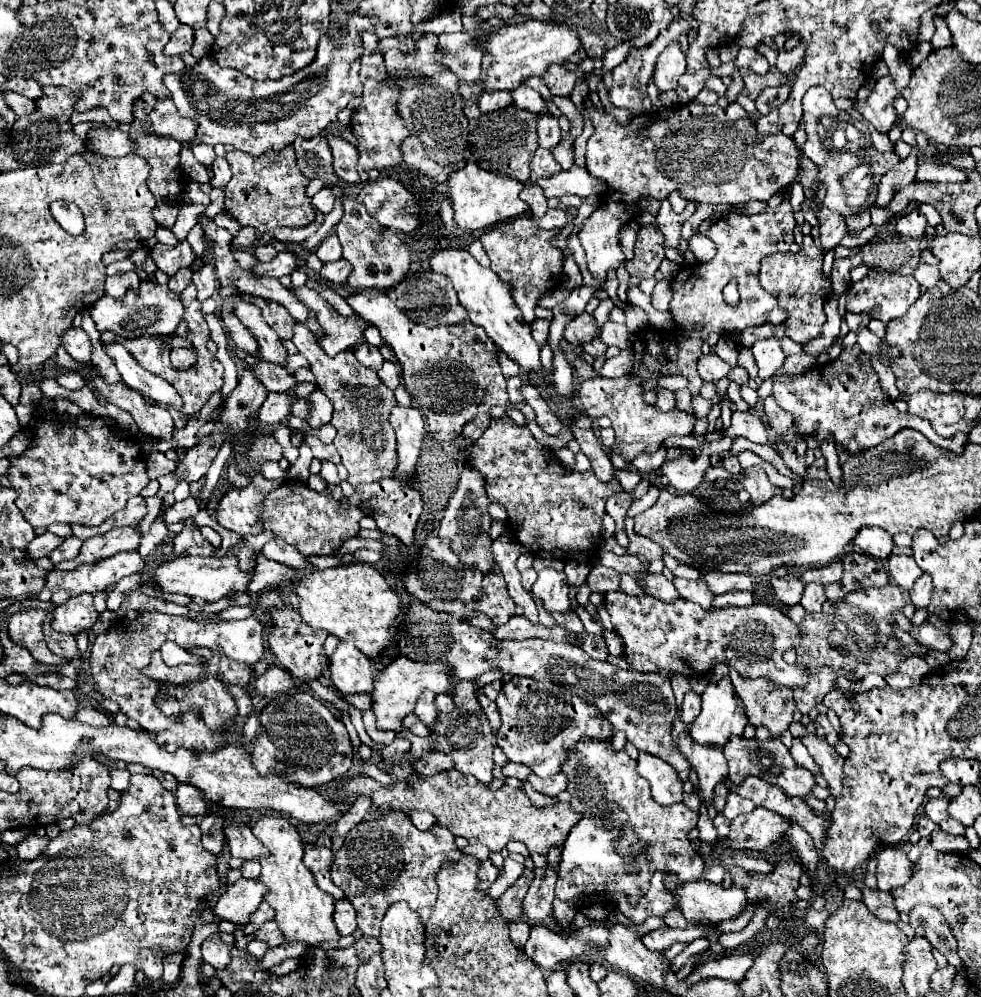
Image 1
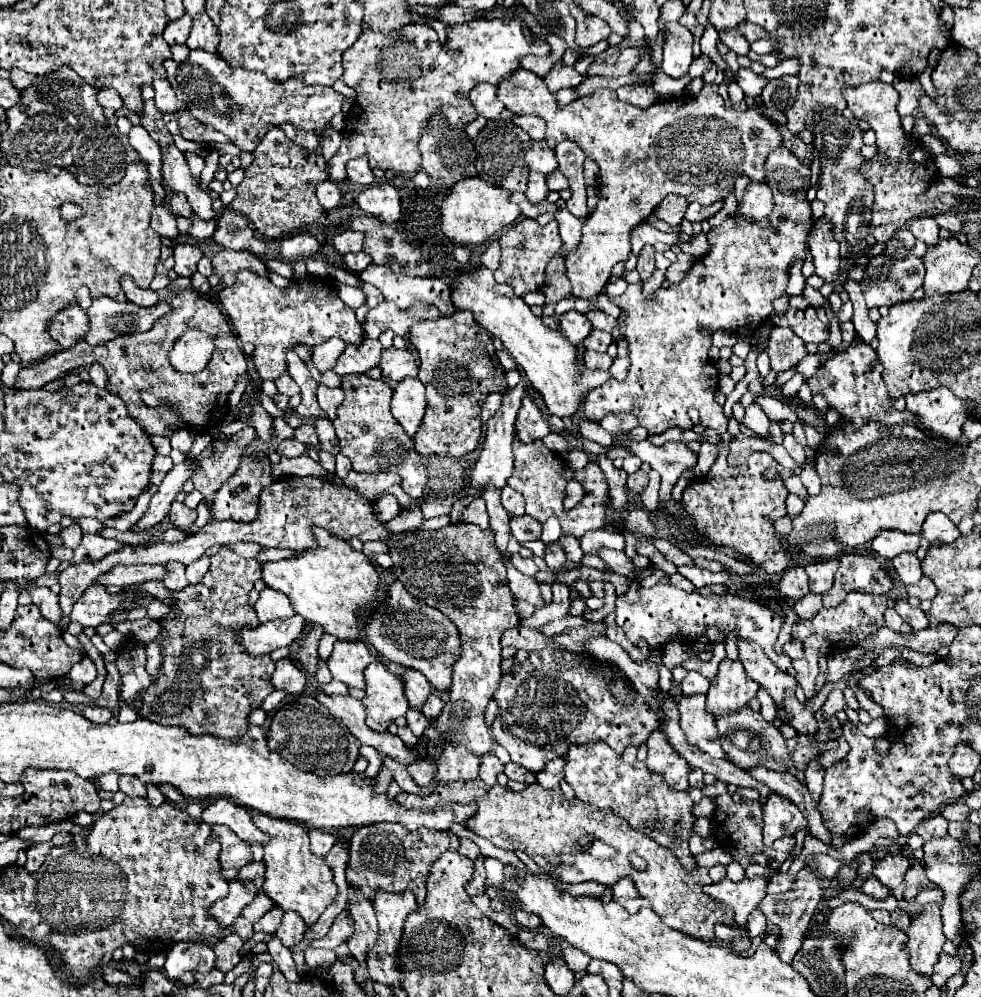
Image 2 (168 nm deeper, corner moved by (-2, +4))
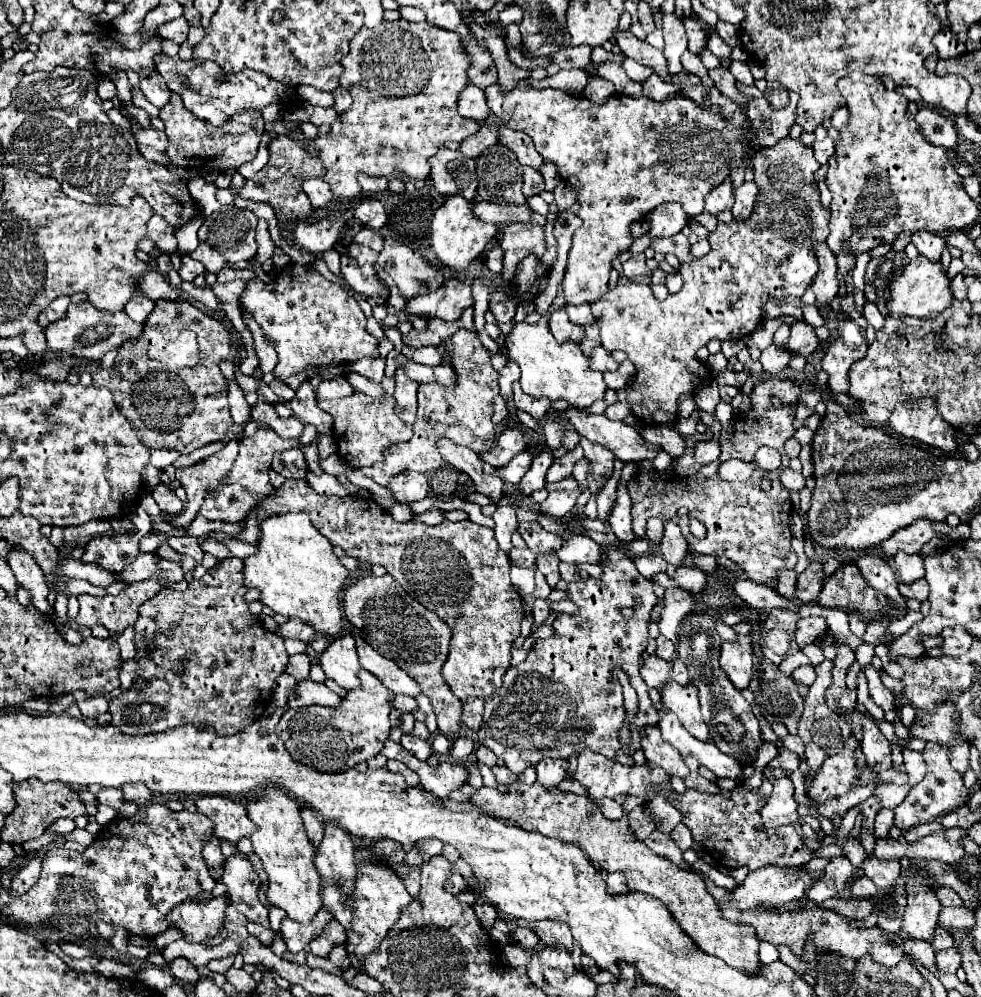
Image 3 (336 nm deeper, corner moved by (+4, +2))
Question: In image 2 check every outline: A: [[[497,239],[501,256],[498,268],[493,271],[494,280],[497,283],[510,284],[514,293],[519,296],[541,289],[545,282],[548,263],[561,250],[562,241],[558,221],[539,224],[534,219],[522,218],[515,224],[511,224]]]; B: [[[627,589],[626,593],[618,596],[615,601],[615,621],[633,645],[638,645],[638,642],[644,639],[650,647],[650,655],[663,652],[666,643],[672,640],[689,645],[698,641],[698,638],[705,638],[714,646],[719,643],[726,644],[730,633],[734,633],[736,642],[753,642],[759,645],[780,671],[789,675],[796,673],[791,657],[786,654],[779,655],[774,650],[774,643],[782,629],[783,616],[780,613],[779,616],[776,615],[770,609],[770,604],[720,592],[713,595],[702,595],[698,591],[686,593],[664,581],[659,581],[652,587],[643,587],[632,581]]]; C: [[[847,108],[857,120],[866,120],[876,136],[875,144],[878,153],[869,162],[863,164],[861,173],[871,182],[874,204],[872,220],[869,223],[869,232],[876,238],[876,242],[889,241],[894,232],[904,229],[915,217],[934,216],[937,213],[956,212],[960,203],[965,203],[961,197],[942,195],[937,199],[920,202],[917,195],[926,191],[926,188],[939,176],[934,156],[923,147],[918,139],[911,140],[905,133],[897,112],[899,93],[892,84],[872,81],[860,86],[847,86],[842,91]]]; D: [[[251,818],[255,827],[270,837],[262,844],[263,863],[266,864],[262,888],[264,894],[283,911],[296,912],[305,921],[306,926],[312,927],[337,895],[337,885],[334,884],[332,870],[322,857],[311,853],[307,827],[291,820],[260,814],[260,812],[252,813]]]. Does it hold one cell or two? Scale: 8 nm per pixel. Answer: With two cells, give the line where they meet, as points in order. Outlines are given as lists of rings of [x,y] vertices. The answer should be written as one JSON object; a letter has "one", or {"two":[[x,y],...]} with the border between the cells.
{"A":"one","B":"one","C":"one","D":"one"}

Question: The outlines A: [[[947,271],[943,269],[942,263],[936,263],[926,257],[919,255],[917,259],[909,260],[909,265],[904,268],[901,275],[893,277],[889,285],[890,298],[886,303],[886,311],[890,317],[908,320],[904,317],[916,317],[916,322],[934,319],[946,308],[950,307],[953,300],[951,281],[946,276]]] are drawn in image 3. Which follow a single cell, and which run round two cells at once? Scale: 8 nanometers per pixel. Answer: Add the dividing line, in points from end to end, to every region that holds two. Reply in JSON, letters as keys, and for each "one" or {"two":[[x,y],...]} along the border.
{"A":"one"}

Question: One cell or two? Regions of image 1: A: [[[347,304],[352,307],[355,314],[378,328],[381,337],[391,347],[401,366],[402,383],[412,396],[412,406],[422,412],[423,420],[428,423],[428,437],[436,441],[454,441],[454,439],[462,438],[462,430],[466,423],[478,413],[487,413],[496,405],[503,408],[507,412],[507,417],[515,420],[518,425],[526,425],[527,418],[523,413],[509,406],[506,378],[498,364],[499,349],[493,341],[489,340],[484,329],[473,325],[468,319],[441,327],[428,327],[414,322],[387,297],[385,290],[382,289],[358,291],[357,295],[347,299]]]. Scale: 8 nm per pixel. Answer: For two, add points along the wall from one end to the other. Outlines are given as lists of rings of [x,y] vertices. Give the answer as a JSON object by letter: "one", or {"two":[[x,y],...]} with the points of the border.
{"A":"one"}

